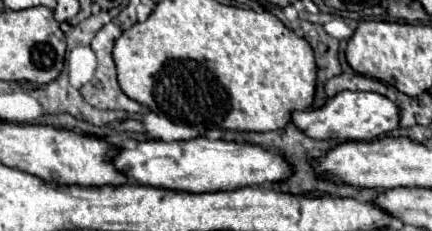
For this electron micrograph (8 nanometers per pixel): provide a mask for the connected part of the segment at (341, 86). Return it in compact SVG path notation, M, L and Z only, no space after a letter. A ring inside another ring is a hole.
M339 74L331 80L327 80L327 84L325 84L325 92L329 98L343 90L369 90L369 92L385 94L387 86L375 78L367 78L361 74Z

